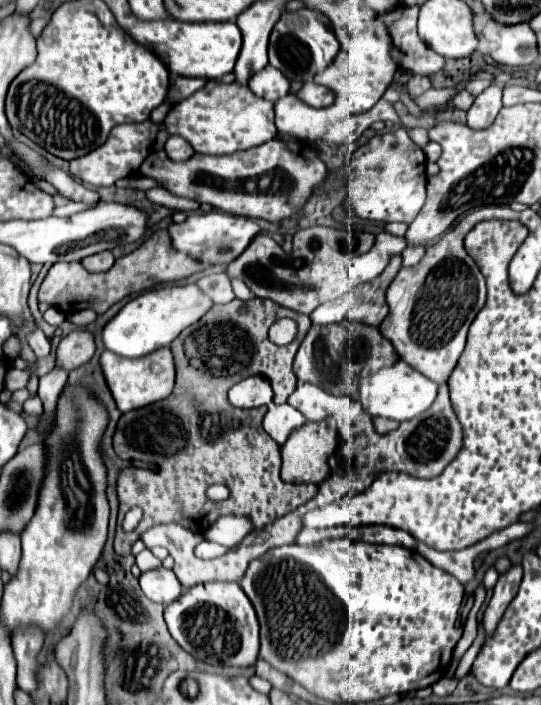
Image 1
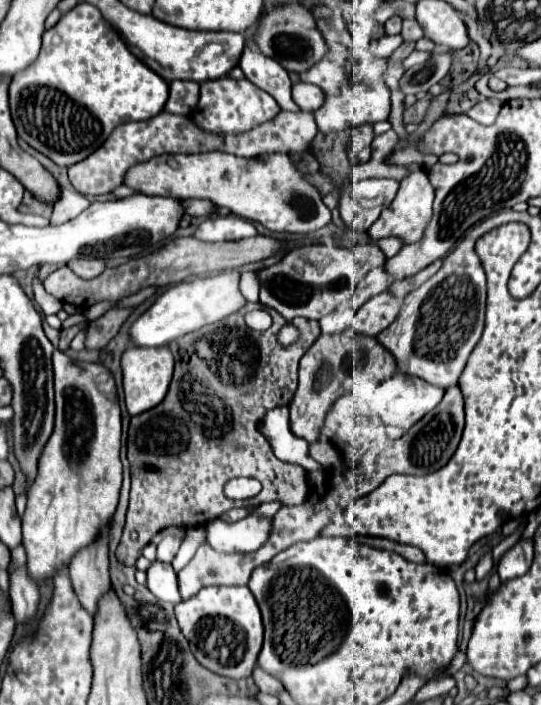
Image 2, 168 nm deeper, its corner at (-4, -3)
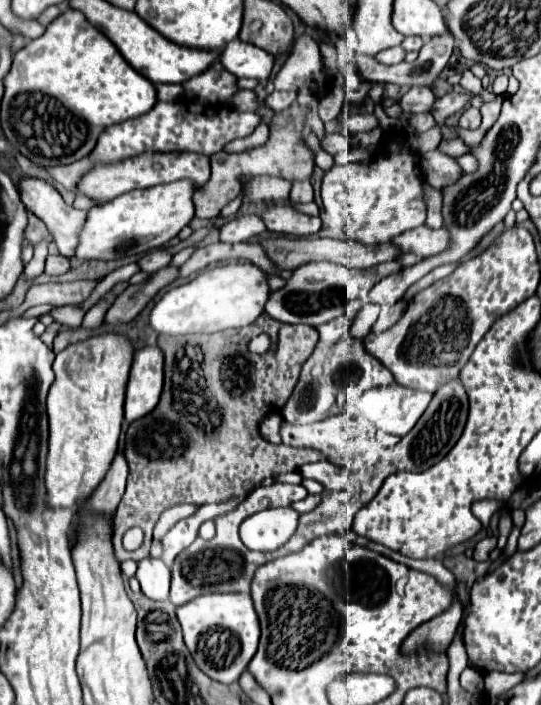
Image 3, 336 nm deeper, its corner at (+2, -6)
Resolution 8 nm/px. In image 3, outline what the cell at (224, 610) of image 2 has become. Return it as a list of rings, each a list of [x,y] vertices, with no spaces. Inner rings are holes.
[[[251,591],[249,594],[203,594],[193,602],[177,608],[177,618],[183,628],[185,644],[195,664],[209,678],[231,684],[237,682],[257,652],[259,644],[259,620],[255,614]]]

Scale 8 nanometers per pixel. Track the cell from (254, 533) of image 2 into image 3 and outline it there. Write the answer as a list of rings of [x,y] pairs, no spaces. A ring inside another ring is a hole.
[[[289,506],[257,512],[241,524],[241,540],[251,550],[273,552],[295,534],[297,520],[299,512]]]

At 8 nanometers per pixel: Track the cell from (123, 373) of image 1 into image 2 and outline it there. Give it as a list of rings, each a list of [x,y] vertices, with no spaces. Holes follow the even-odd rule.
[[[169,347],[157,349],[127,349],[121,355],[121,371],[123,371],[123,391],[125,391],[125,405],[129,415],[139,415],[163,401],[167,395],[171,377],[173,377],[173,355]]]

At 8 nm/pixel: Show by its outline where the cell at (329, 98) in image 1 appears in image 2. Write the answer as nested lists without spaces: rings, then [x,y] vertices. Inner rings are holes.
[[[297,83],[293,85],[293,101],[301,111],[317,111],[325,103],[325,93],[317,85]]]

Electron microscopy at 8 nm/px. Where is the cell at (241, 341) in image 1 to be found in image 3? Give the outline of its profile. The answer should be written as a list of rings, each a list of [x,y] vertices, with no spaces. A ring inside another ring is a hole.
[[[263,314],[253,326],[245,326],[241,330],[225,330],[215,334],[197,334],[197,336],[177,336],[167,338],[159,336],[157,344],[165,354],[165,386],[161,394],[161,402],[157,408],[147,414],[145,418],[133,422],[125,436],[125,458],[129,462],[129,480],[127,490],[117,506],[115,512],[115,532],[113,532],[113,546],[119,562],[123,560],[135,560],[149,556],[151,548],[151,534],[157,518],[161,512],[175,504],[213,504],[229,500],[231,496],[247,496],[257,482],[261,482],[267,476],[273,476],[277,472],[293,472],[299,470],[307,462],[319,462],[323,456],[317,450],[307,448],[291,448],[291,446],[273,446],[263,436],[259,436],[259,424],[267,414],[279,412],[285,402],[289,400],[297,380],[303,362],[311,356],[319,340],[319,334],[313,326],[305,324],[285,324],[269,318]],[[255,332],[267,332],[271,336],[271,350],[263,356],[251,354],[247,350],[247,342],[255,336]],[[199,348],[203,366],[201,376],[195,380],[195,350]],[[139,526],[145,532],[145,542],[141,548],[127,552],[121,544],[123,534],[131,528]]]

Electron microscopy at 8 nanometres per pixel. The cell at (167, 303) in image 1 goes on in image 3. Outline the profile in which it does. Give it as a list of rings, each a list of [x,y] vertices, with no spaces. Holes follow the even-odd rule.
[[[233,262],[207,268],[195,280],[163,294],[151,310],[151,328],[167,336],[243,328],[253,324],[263,314],[269,294],[271,288],[267,284],[267,274],[251,262]]]

